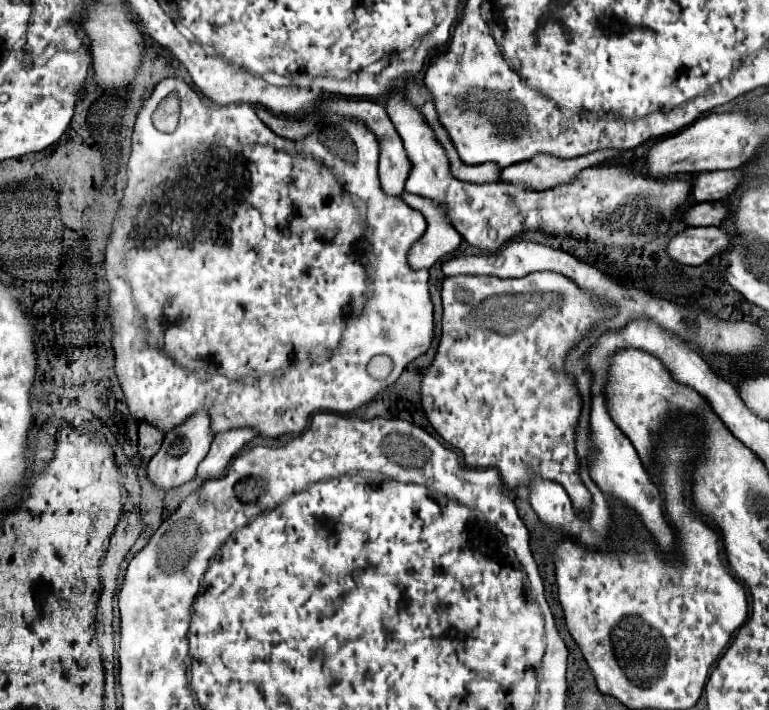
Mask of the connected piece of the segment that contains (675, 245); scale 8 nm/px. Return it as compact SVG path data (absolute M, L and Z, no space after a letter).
M686 228L668 244L672 260L688 266L700 266L728 250L728 234L722 228Z

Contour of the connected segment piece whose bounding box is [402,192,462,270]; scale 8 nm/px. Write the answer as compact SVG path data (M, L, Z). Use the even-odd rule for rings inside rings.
M404 192L402 198L410 208L420 210L428 222L424 236L410 248L408 262L414 270L430 268L440 258L452 254L460 246L462 236L452 226L452 222L448 222L448 214L444 214L444 210L436 206L436 202L428 202L426 198L408 192Z

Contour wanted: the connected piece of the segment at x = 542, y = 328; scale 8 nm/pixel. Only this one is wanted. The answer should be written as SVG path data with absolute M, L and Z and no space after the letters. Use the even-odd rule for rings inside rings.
M532 272L532 274L516 278L516 280L512 280L512 278L500 280L496 276L452 276L442 282L442 306L444 306L444 318L442 318L440 346L438 346L438 352L434 356L432 366L428 366L422 372L422 388L420 388L422 408L424 408L424 414L426 414L428 422L432 424L432 428L444 438L444 442L448 442L452 448L456 448L458 452L464 454L464 464L468 468L496 468L496 470L500 470L502 484L508 492L514 492L520 486L528 488L530 486L530 470L532 470L536 476L540 476L544 480L554 480L554 482L562 484L572 500L574 510L580 516L588 516L590 492L584 486L584 482L580 480L580 460L576 456L576 426L578 426L578 418L580 418L580 410L582 410L582 396L578 392L576 380L570 374L566 374L564 360L566 360L566 354L574 348L574 344L578 344L592 330L594 324L610 320L616 314L616 306L614 304L598 304L590 292L582 290L576 282L572 282L570 278L564 278L562 274L556 274L556 272ZM486 298L494 298L494 310L492 310L492 306L486 306ZM504 324L508 324L508 330L502 332Z

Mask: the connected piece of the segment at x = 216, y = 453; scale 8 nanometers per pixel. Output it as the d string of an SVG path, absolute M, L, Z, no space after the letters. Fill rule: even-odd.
M236 428L228 430L224 434L218 434L210 446L210 452L206 458L200 462L196 476L200 480L210 480L210 478L220 478L228 466L228 462L240 452L244 444L248 444L256 436L254 430L250 428Z

